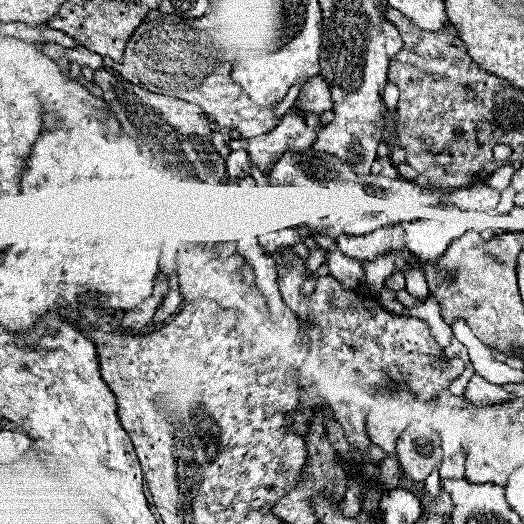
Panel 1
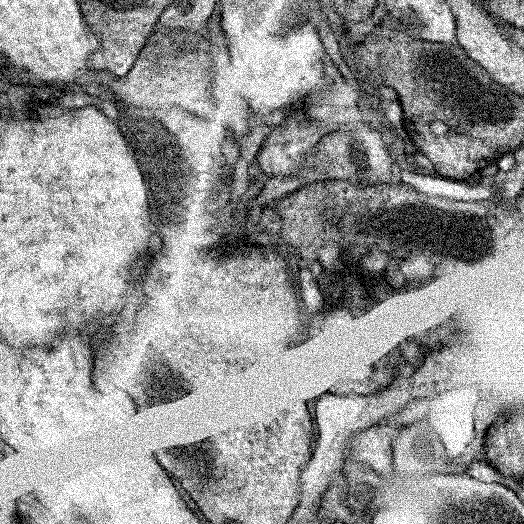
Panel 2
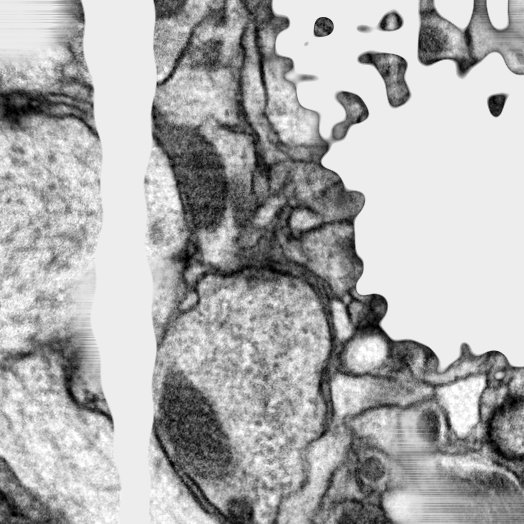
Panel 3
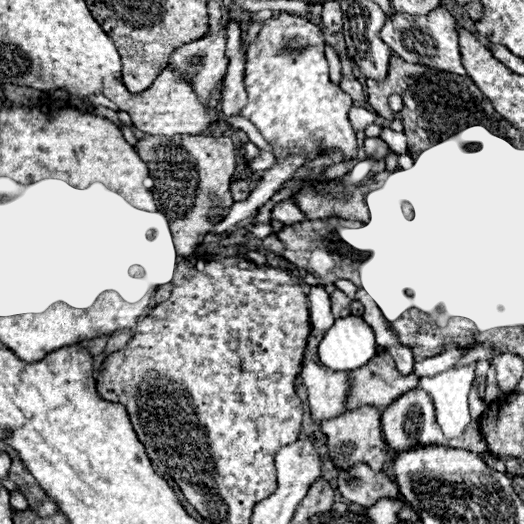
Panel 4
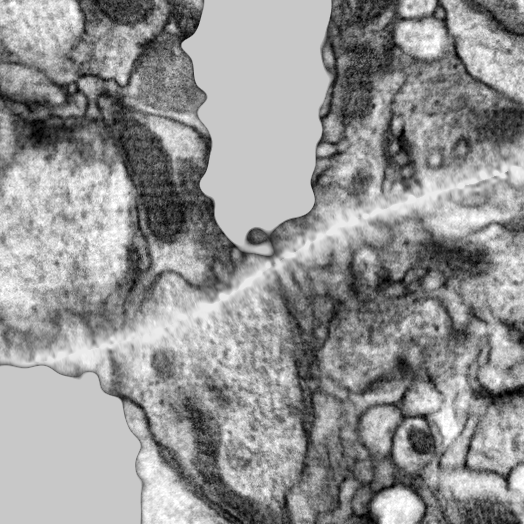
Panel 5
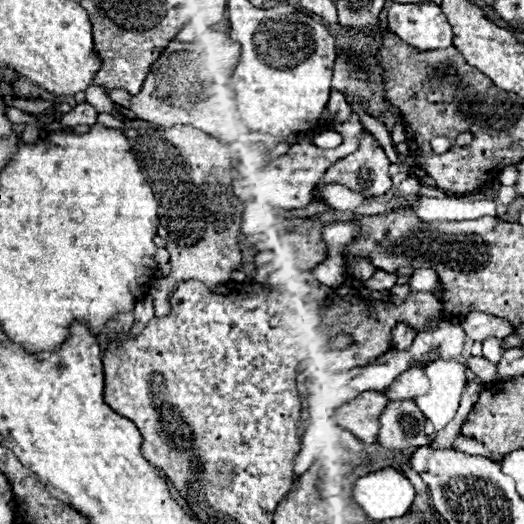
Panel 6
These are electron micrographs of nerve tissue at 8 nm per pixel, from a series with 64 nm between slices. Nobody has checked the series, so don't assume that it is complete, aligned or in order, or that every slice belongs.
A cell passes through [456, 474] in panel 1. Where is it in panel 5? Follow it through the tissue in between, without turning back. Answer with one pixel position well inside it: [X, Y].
[455, 457]

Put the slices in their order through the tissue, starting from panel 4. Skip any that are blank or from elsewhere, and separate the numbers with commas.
4, 3, 2, 6, 5, 1

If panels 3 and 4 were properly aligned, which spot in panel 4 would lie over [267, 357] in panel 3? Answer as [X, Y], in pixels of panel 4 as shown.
[243, 346]

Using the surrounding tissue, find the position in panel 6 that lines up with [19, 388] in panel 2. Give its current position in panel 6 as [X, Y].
[29, 404]

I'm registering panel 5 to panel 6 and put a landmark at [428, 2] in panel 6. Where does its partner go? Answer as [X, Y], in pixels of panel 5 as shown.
[432, 15]

